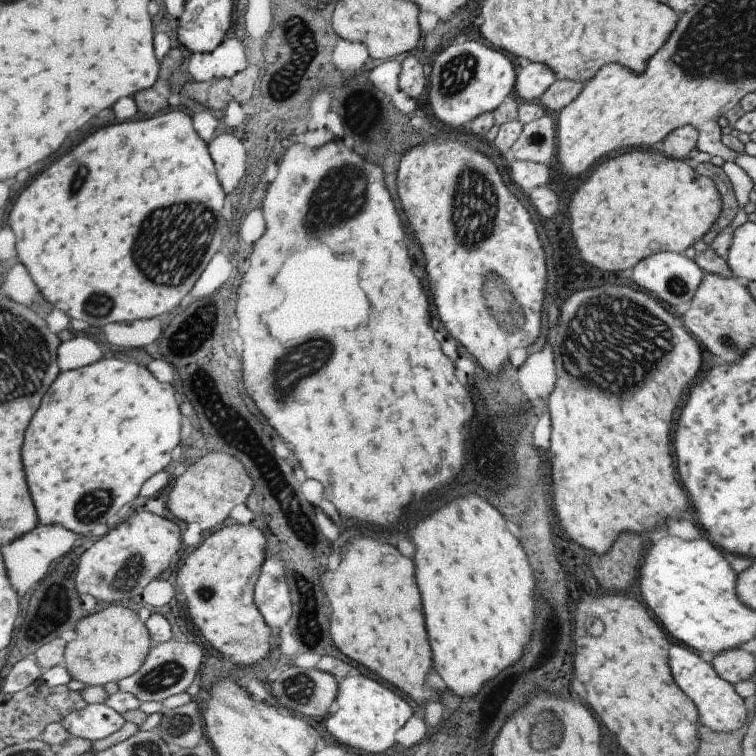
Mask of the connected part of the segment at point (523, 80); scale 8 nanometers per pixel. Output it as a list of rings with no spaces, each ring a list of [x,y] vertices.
[[[517,59],[519,72],[515,96],[521,102],[531,101],[539,103],[544,92],[558,80],[555,73],[541,63],[527,62],[526,59]]]

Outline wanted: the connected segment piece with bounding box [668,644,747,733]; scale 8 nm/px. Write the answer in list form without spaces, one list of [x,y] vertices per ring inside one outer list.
[[[684,644],[669,645],[668,664],[675,684],[694,702],[701,725],[716,733],[732,733],[745,724],[747,713],[743,699],[737,695],[733,685],[723,680],[692,648]]]

